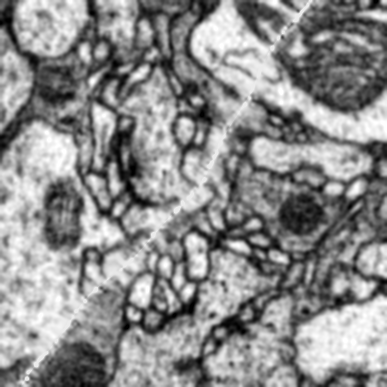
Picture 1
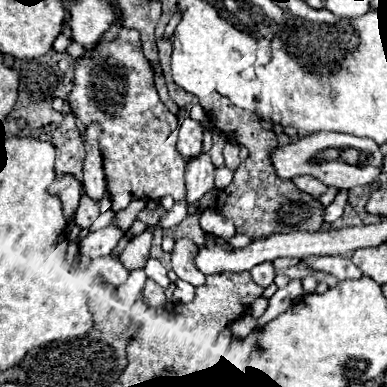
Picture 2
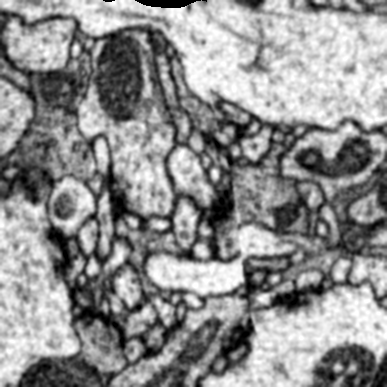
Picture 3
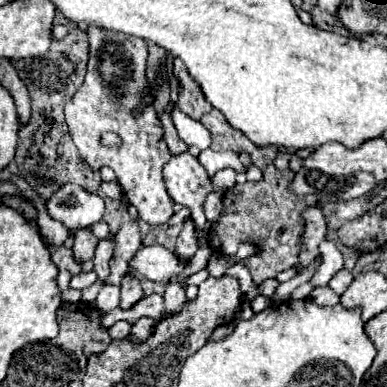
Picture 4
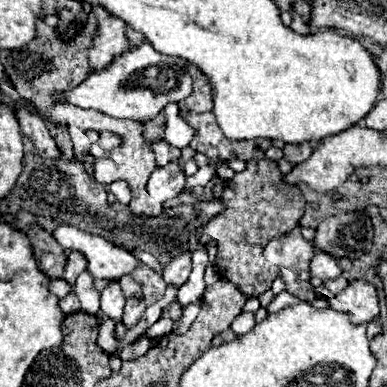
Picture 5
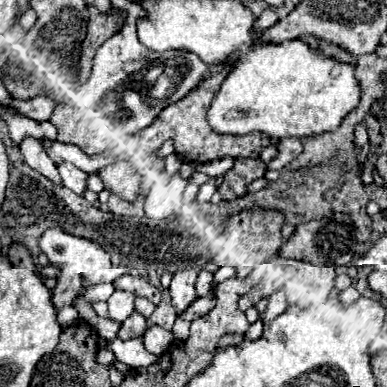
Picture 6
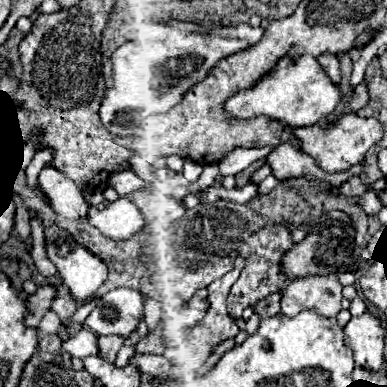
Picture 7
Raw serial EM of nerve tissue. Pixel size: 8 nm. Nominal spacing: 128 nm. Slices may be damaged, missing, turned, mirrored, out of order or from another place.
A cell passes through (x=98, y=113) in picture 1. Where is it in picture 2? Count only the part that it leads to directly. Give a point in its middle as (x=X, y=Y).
(x=94, y=176)

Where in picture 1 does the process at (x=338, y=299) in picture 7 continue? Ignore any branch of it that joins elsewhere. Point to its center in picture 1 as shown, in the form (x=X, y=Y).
(x=314, y=179)

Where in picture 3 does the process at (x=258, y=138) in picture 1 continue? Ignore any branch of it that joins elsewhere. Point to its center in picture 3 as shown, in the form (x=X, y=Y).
(x=337, y=159)

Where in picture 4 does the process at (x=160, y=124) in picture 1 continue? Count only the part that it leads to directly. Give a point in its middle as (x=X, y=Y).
(x=118, y=71)

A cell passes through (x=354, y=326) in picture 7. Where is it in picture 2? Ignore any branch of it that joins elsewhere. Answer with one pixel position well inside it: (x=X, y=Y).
(x=382, y=263)

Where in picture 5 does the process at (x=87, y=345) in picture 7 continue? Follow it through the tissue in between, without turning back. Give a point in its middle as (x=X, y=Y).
(x=163, y=327)

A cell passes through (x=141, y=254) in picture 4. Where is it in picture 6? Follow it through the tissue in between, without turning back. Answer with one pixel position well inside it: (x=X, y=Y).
(x=80, y=261)

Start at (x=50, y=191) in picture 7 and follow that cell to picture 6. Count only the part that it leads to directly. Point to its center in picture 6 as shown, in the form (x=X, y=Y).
(x=33, y=151)

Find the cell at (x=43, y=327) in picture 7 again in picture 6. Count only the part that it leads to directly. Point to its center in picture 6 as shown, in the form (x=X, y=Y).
(x=67, y=317)

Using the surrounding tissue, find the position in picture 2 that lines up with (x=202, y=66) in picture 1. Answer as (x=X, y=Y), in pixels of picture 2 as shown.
(x=194, y=73)

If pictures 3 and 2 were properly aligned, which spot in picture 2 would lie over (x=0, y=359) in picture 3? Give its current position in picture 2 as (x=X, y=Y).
(x=2, y=341)

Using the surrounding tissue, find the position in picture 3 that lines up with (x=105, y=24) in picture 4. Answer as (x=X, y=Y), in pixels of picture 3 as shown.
(x=109, y=28)

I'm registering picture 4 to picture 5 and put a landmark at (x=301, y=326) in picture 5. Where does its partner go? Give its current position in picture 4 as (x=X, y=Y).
(x=291, y=321)

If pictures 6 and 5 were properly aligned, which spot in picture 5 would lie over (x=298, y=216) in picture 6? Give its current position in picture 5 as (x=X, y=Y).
(x=306, y=215)

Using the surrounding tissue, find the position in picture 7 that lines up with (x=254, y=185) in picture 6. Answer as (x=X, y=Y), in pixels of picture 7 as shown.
(x=262, y=181)

